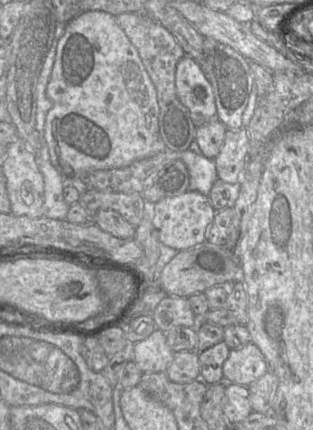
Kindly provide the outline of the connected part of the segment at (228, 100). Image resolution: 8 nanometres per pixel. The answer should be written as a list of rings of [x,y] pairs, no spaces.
[[[204,38],[203,58],[199,66],[212,86],[218,119],[229,130],[238,131],[245,128],[242,126],[242,115],[254,84],[250,61],[232,47],[213,38]]]

